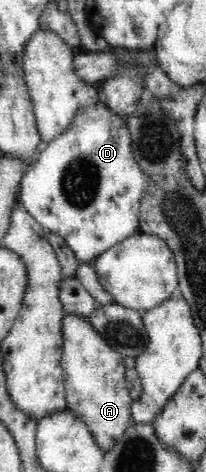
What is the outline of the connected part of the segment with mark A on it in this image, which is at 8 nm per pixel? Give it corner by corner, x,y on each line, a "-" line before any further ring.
65,313
62,320
63,333
63,354
61,357
61,368
64,370
65,379
65,398
67,407
76,416
82,418
82,421
88,428
98,447
107,452
118,441
118,438
126,431
126,428
132,423
131,405
132,400
126,387
125,370
123,356
112,349
106,340
94,329
87,317
72,313

